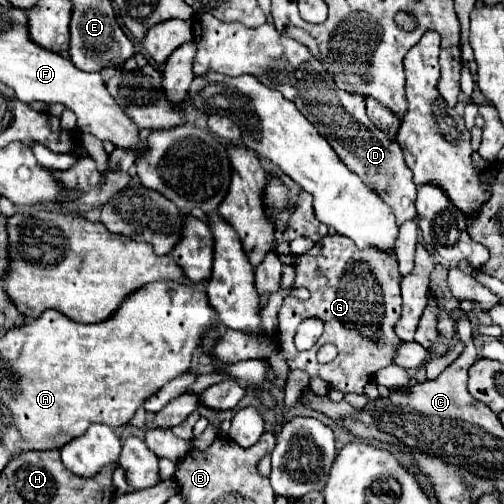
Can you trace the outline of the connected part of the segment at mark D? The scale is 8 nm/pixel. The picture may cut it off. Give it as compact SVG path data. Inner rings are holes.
M196 14L192 22L194 40L198 44L194 58L196 76L202 76L210 70L230 76L254 74L266 86L276 88L284 94L284 98L292 100L308 120L320 120L316 124L318 132L326 136L338 158L366 184L370 184L378 196L394 210L398 226L402 226L406 220L416 218L414 202L418 188L412 180L410 168L404 162L402 148L396 140L390 140L388 134L382 134L382 130L370 122L366 114L366 100L360 94L338 90L334 78L330 78L322 62L310 54L308 46L282 36L270 24L246 28L238 22L222 22L210 14Z

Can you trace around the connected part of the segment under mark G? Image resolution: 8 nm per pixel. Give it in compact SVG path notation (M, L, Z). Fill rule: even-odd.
M328 234L326 238L322 238L320 242L314 244L312 250L308 250L306 254L300 256L292 256L292 268L296 272L296 280L292 290L296 288L308 288L310 298L308 300L300 300L296 296L284 296L284 302L280 306L278 312L278 330L276 330L276 338L278 338L278 346L290 366L290 370L304 370L310 378L322 378L330 388L340 390L340 392L356 392L356 394L364 394L364 386L374 378L374 374L390 364L394 364L394 352L398 350L398 346L402 344L402 340L394 334L394 326L398 322L398 318L402 316L402 298L400 298L400 272L398 272L398 260L394 254L382 254L382 250L358 250L358 246L354 246L354 242L350 242L350 238L342 236L342 234ZM314 268L320 270L322 276L314 276ZM316 316L324 322L324 334L318 338L318 342L308 350L308 352L298 352L294 346L294 334L298 324L304 318ZM332 342L338 348L338 356L334 362L330 364L320 364L316 360L316 350L326 344Z

